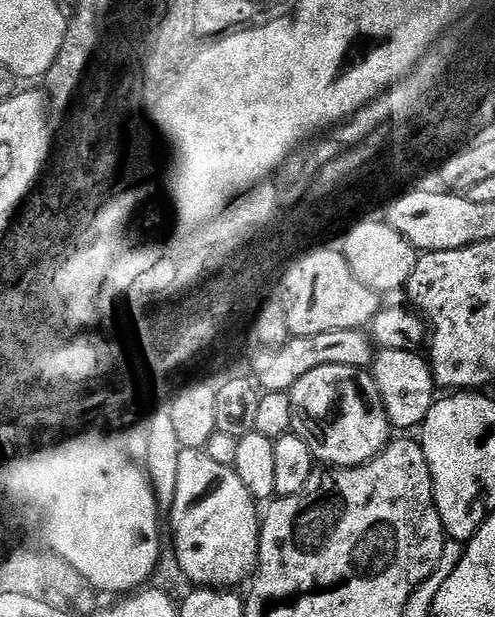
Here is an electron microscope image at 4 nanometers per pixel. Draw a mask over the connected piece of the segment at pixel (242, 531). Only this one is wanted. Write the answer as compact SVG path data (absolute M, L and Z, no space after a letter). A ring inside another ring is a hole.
M182 448L179 452L179 468L177 469L175 502L168 511L168 530L174 533L174 558L178 561L178 566L182 569L182 574L188 581L194 582L195 587L217 587L217 588L238 588L242 582L254 573L254 568L258 564L258 532L260 529L260 510L257 510L256 500L248 492L248 488L244 488L244 482L240 480L240 476L235 472L233 466L225 466L224 464L216 464L216 460L212 460L206 455L205 449L188 450Z

